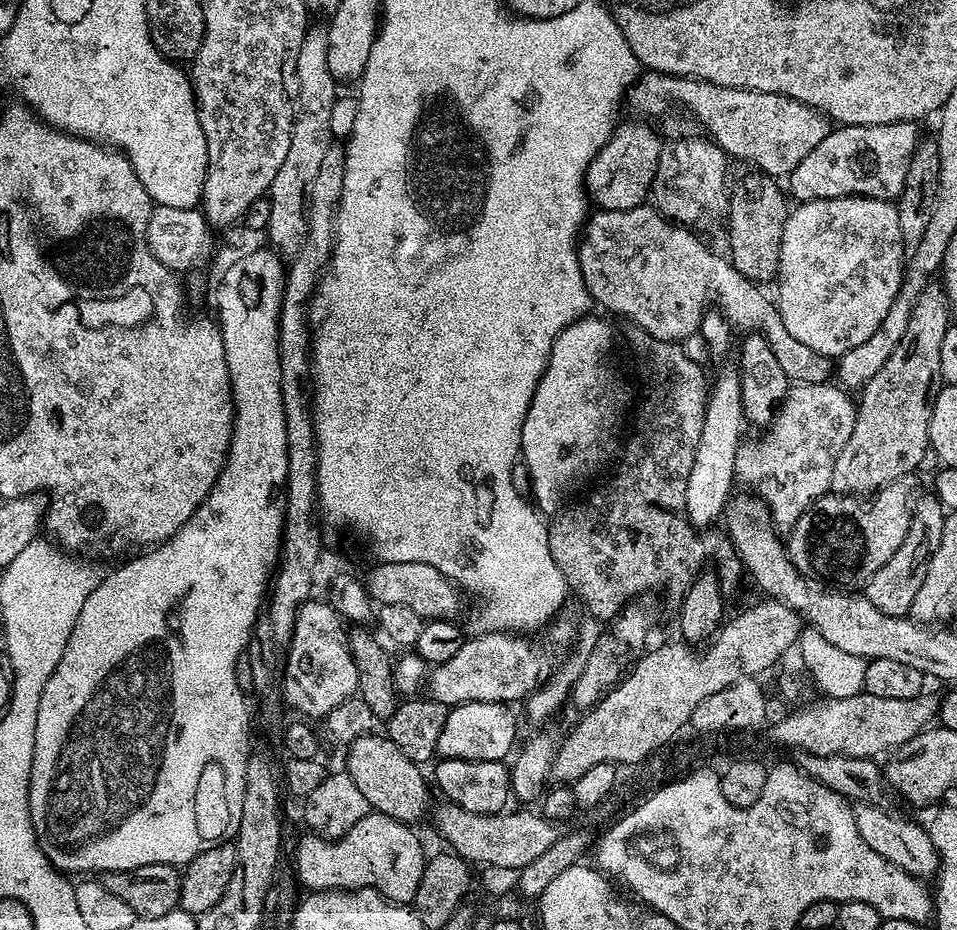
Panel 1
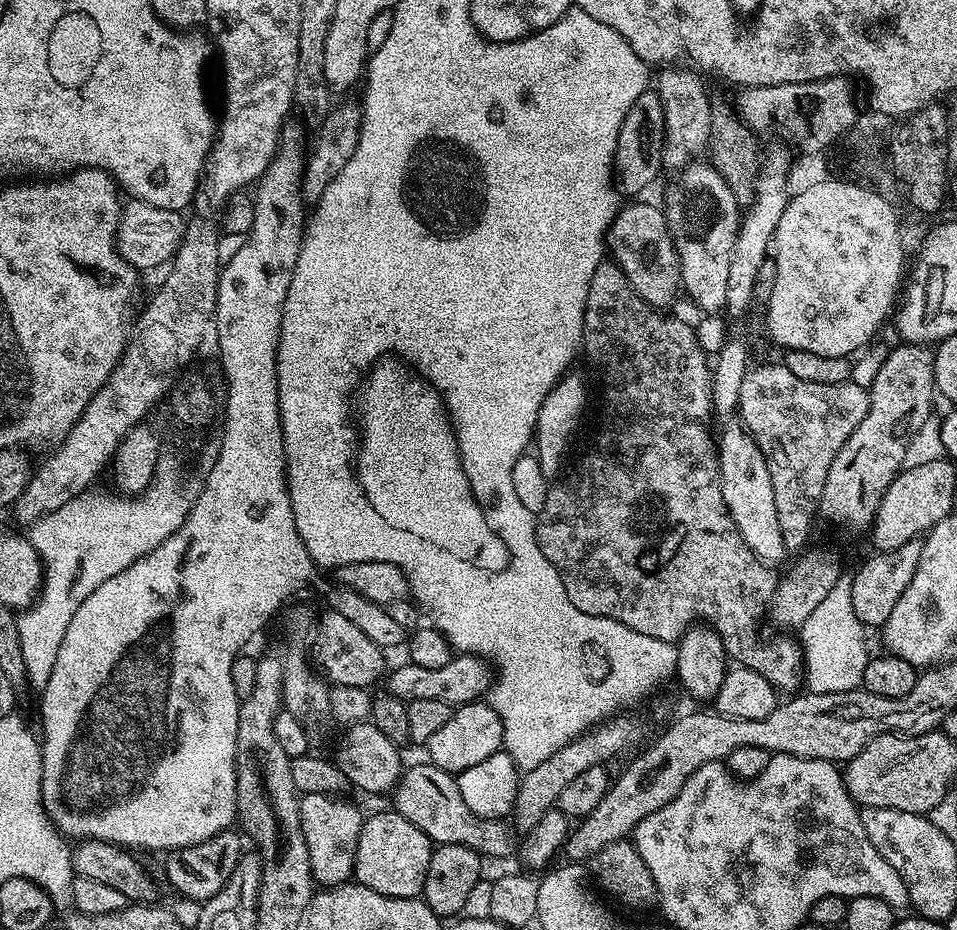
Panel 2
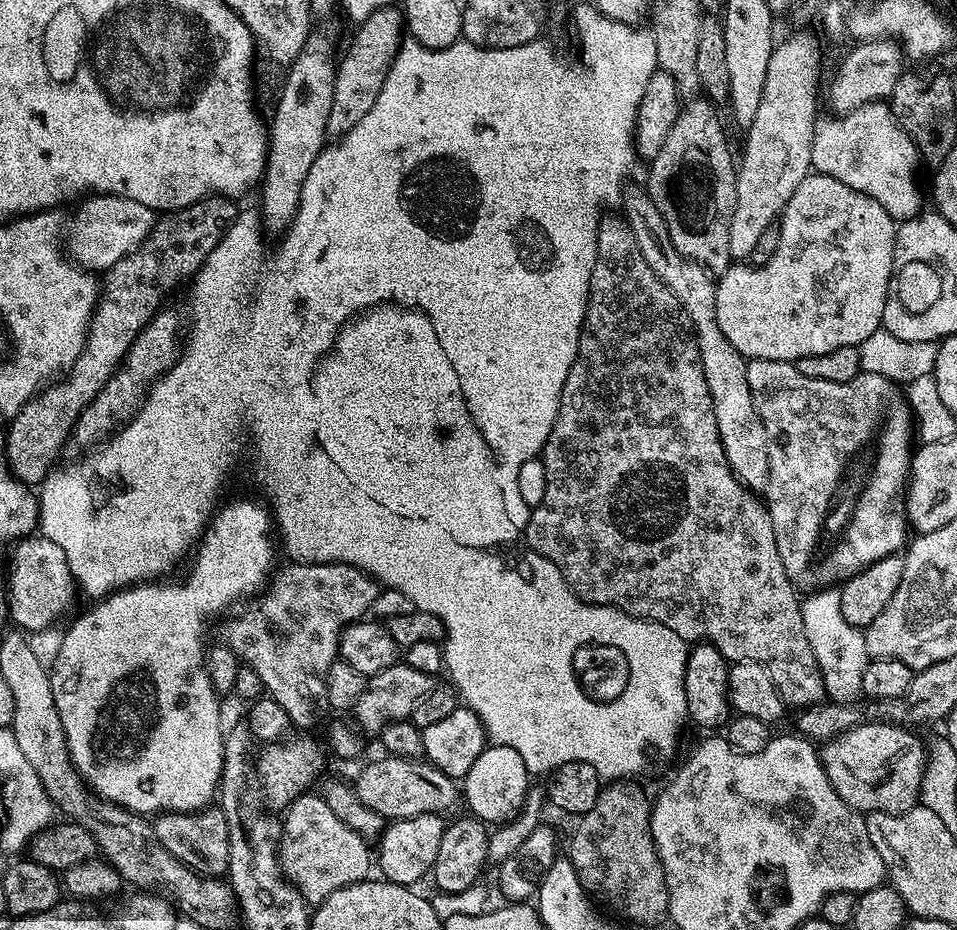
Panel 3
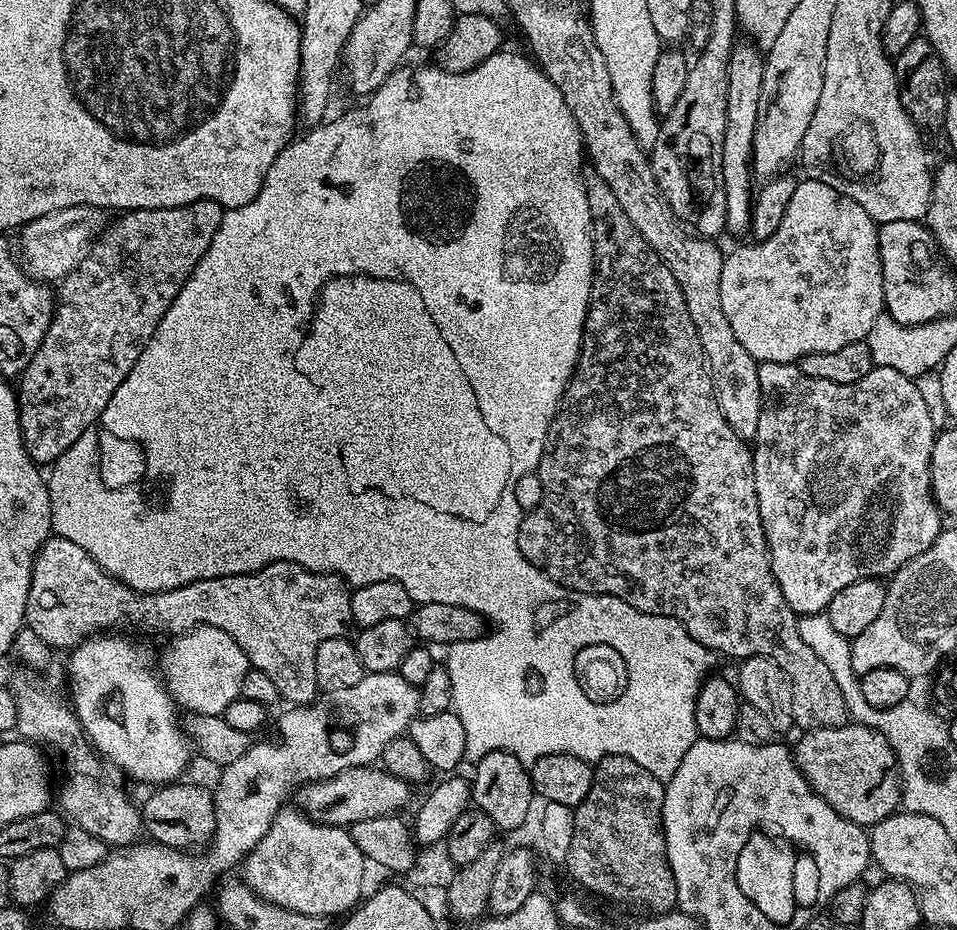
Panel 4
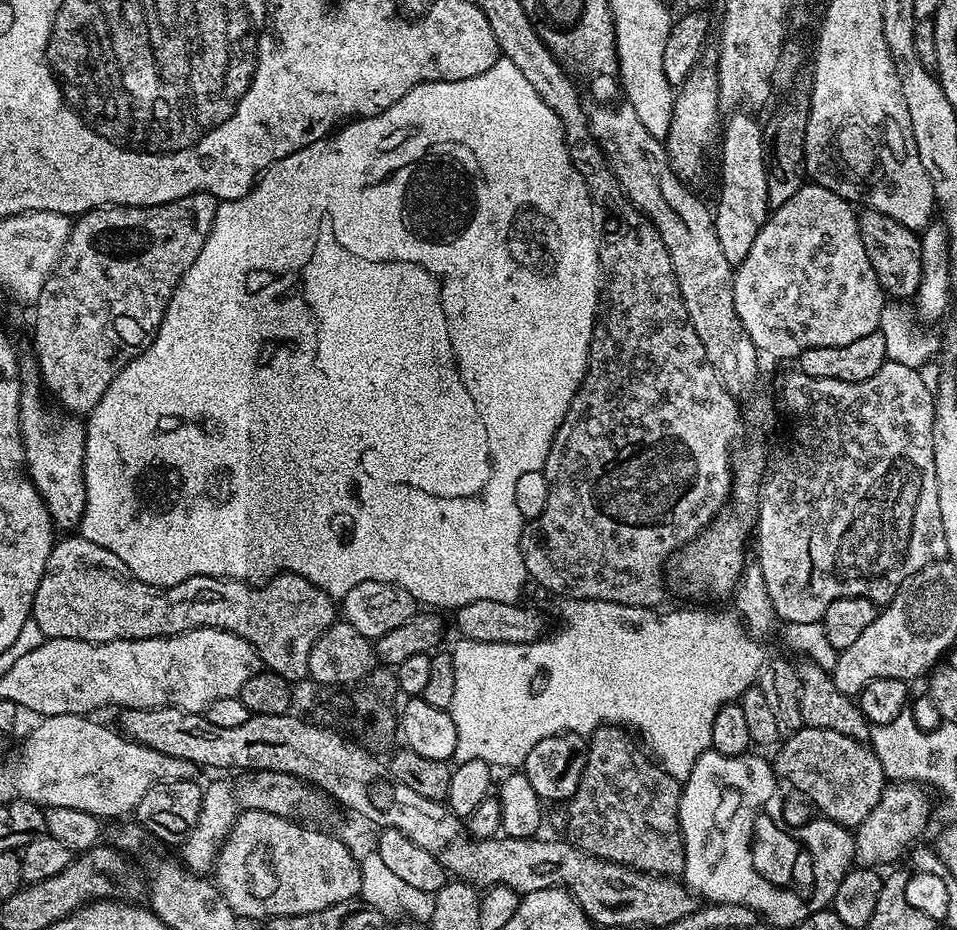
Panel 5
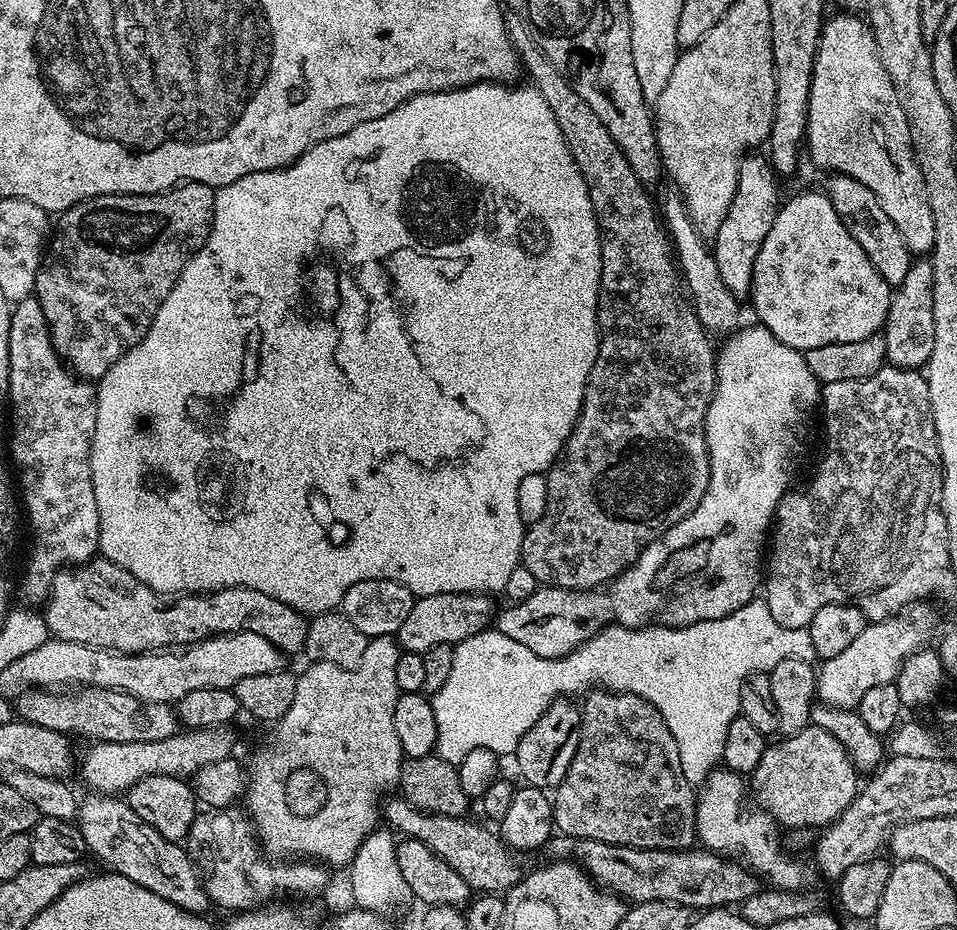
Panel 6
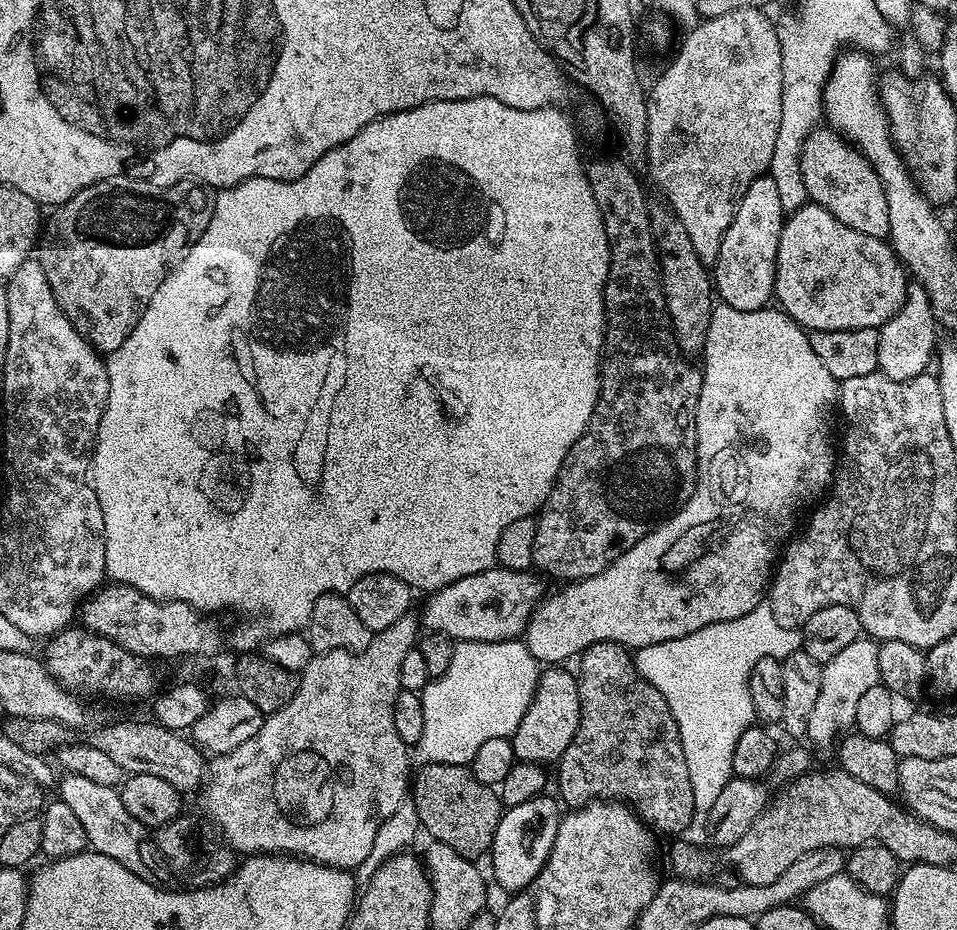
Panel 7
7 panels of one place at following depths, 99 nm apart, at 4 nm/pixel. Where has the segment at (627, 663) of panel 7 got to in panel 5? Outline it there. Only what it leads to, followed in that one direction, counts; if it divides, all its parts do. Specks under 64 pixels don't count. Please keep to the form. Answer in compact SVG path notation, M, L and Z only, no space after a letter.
M601 726L591 733L586 766L582 770L578 790L574 790L572 799L566 804L566 836L581 852L591 856L624 864L639 872L676 878L684 871L684 843L678 818L682 784L666 774L647 751L639 752L637 741L631 738L620 726Z

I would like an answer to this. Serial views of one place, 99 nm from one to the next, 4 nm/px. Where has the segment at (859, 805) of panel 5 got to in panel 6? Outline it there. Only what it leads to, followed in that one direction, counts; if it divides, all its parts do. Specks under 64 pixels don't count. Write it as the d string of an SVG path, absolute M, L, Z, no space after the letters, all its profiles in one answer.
M815 726L803 728L793 736L784 736L781 741L781 744L769 743L767 750L762 754L762 762L758 762L758 766L750 774L750 792L751 795L752 792L756 795L756 800L760 803L757 805L769 816L774 817L776 823L785 829L817 828L820 830L836 823L836 819L856 801L856 794L862 787L858 769L852 764L852 757L844 749L842 742L838 742L834 734Z

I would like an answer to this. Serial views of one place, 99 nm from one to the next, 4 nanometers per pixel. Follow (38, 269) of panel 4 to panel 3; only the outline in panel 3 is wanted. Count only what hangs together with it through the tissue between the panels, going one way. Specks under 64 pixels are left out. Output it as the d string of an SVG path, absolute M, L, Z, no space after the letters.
M92 194L85 200L88 201L66 228L67 255L79 267L89 270L112 268L114 262L126 258L135 248L139 248L156 227L157 213L142 206L142 202L134 202L134 198Z

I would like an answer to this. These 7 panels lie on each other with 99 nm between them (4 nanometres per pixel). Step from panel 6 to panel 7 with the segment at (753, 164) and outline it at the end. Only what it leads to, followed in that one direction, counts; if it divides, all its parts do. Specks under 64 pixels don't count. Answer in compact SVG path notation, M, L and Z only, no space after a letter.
M769 174L754 178L746 194L740 196L714 265L714 292L726 306L734 306L734 310L769 307L774 296L778 238L785 219L774 179Z

